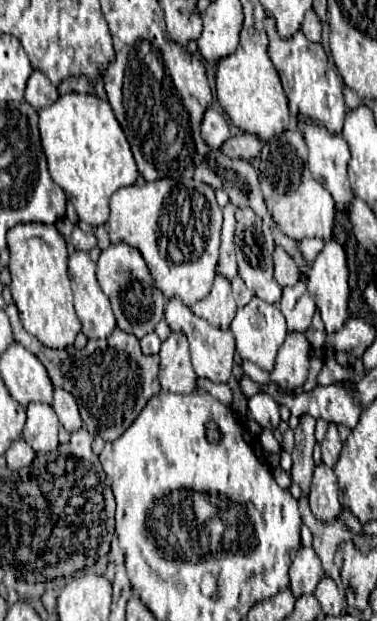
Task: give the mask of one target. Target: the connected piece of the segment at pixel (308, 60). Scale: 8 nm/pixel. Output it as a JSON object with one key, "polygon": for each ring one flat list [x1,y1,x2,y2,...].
{"polygon":[[264,17,264,29,268,35,268,55,280,75,284,93,290,101,290,111,292,113,304,113,310,119,326,125,330,131,340,133,342,131,342,123,344,123,344,115,346,115,346,107,344,107,344,99,342,99,342,89,344,89,344,81,340,79,340,75,336,75,334,67,328,67,328,57,322,49,320,43,310,43,302,31,292,35,292,39,284,39,278,35,276,31,276,21,274,17]]}

